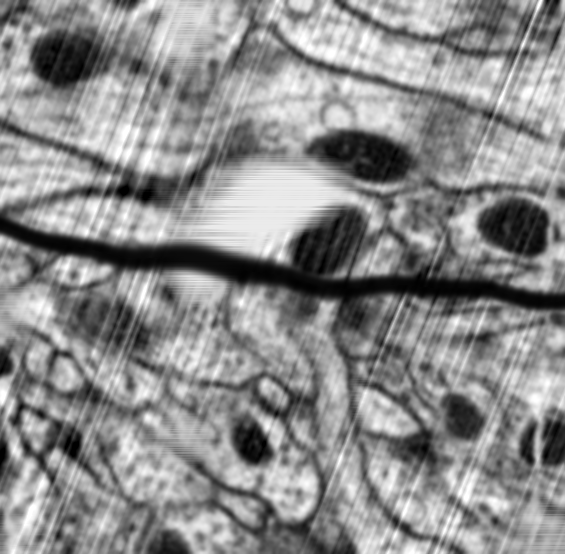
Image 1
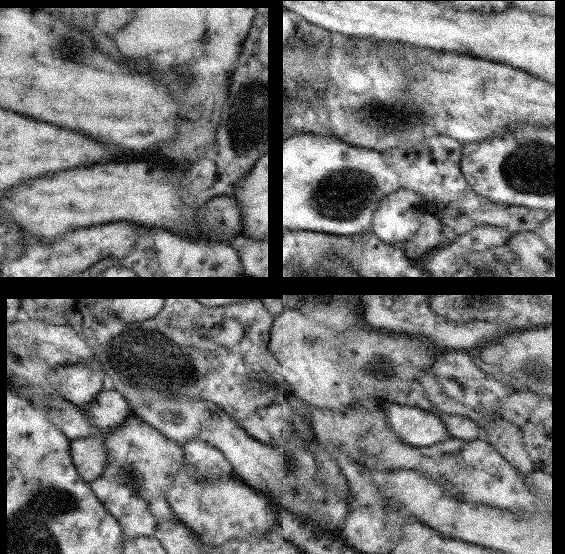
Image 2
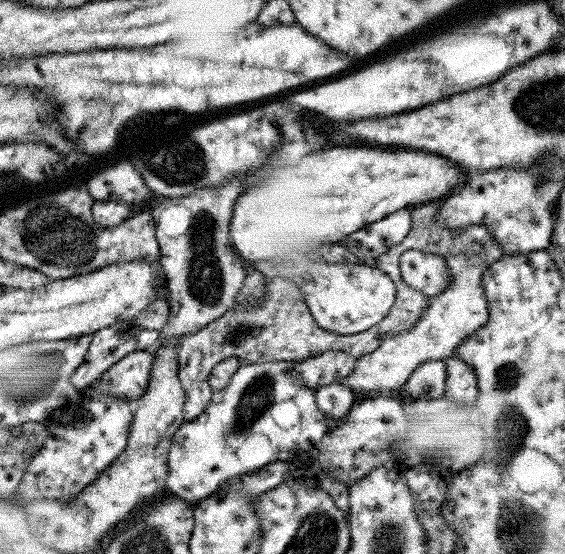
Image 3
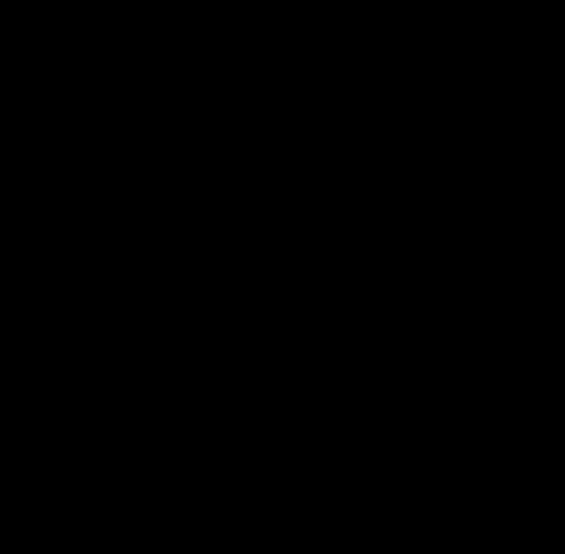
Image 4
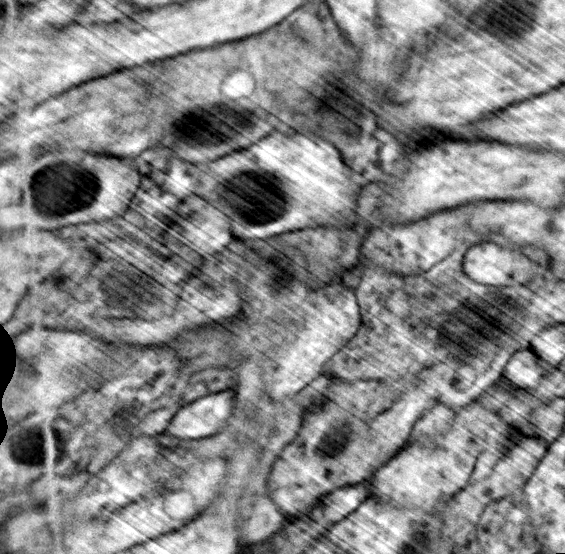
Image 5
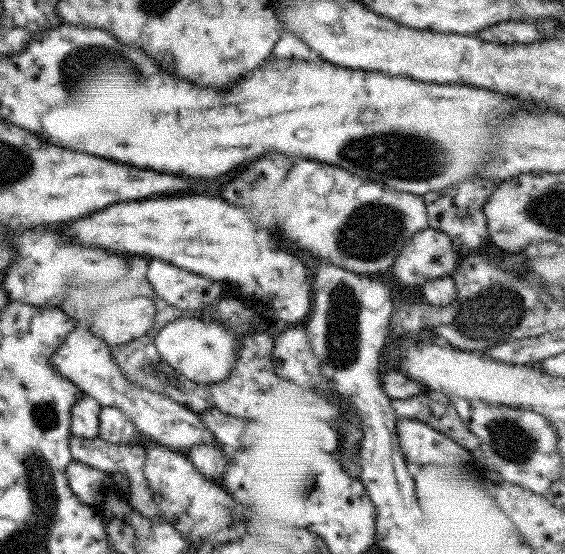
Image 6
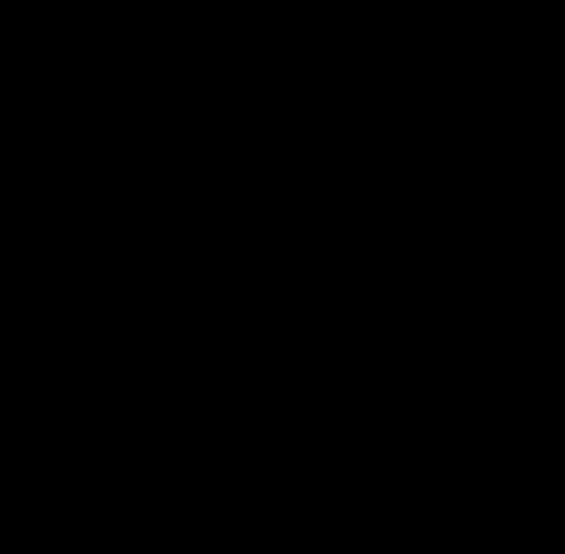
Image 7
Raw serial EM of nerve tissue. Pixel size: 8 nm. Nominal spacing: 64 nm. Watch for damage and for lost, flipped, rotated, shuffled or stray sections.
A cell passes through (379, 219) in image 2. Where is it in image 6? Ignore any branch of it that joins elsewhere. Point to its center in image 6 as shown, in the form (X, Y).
(429, 255)

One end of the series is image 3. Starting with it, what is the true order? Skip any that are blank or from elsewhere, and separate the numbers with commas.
3, 6, 1, 5, 2

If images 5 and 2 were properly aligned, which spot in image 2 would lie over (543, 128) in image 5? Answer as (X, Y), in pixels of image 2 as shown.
(49, 155)

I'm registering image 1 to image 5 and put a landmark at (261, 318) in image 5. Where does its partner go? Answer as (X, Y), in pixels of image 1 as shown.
(324, 307)

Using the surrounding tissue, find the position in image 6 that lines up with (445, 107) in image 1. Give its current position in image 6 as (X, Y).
(476, 100)

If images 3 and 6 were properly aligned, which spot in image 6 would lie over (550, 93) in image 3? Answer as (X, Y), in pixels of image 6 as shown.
(1, 151)

